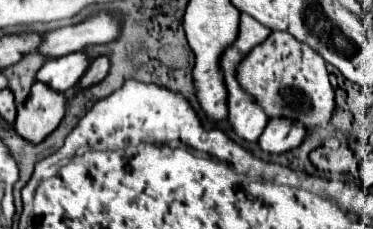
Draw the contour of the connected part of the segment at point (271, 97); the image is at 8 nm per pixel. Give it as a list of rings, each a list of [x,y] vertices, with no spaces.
[[[272,32],[258,48],[254,48],[244,60],[242,66],[238,68],[238,78],[242,88],[246,88],[256,100],[258,104],[264,108],[264,112],[274,118],[274,116],[284,116],[284,118],[294,118],[300,120],[308,130],[314,126],[324,126],[334,110],[334,90],[330,86],[328,80],[328,72],[326,72],[326,62],[324,58],[310,46],[306,46],[304,42],[298,42],[294,36],[290,36],[288,32]]]

